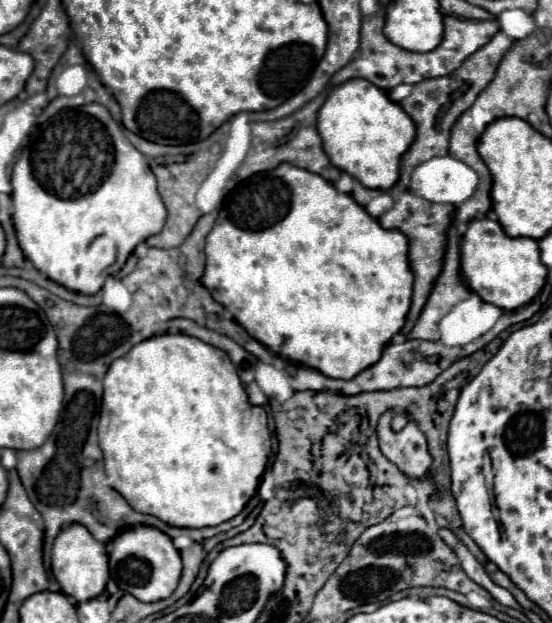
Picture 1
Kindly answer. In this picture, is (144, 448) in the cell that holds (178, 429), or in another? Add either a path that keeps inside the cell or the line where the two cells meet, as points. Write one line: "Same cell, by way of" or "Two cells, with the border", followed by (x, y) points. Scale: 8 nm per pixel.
Same cell, by way of (163, 439)

